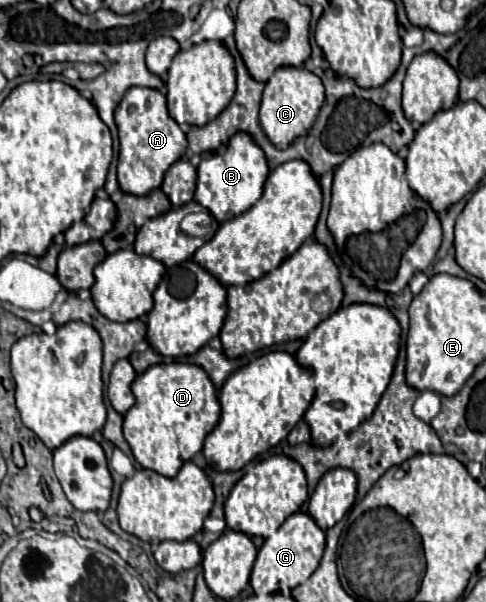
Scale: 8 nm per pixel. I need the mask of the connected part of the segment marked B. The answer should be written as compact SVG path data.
M236 134L230 140L228 150L224 154L214 154L198 164L198 182L194 200L204 208L208 208L218 222L226 222L230 218L240 216L250 206L254 206L254 202L258 202L268 172L270 170L266 166L264 152L254 144L254 140L248 134Z

